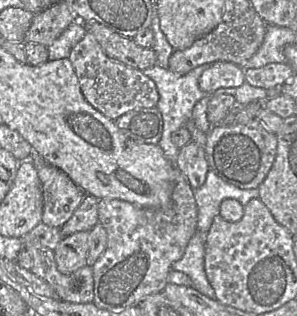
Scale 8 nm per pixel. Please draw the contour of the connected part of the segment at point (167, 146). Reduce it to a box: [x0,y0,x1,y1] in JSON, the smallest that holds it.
[142,64,210,163]

